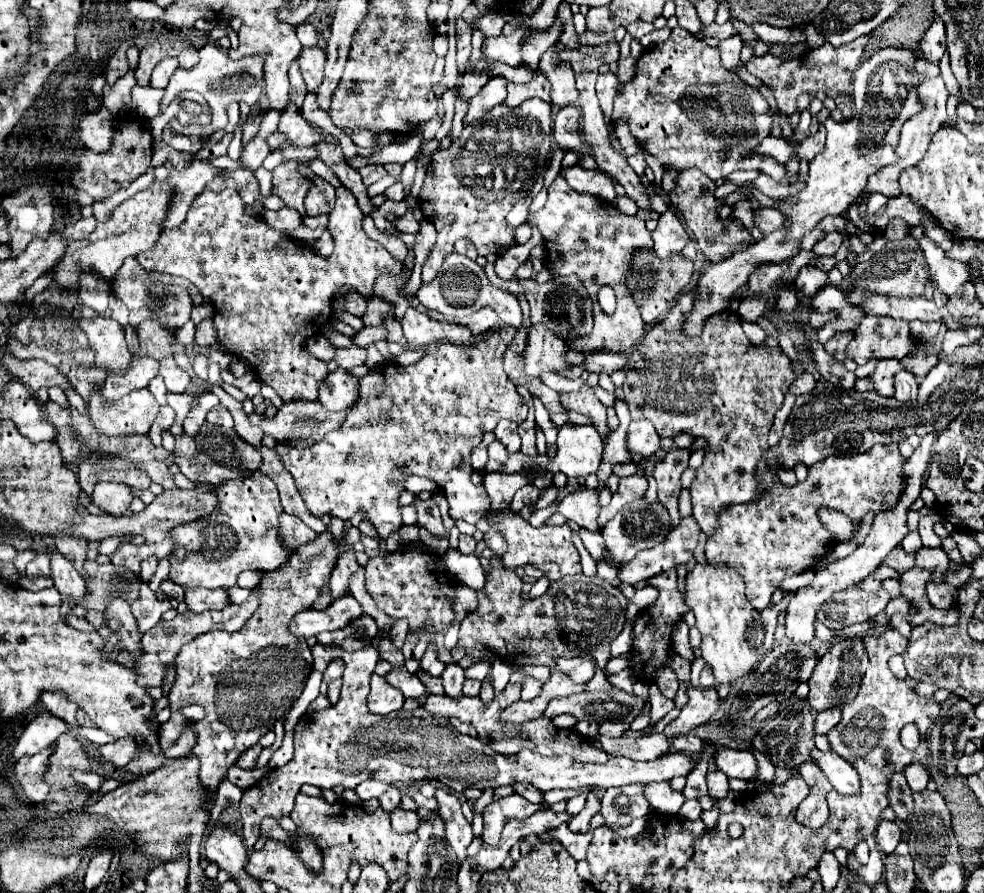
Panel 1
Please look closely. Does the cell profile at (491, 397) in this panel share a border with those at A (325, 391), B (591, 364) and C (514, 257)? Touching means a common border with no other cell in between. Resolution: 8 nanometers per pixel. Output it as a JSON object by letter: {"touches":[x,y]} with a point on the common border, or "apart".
{"A":{"touches":[357,395]},"B":"apart","C":"apart"}

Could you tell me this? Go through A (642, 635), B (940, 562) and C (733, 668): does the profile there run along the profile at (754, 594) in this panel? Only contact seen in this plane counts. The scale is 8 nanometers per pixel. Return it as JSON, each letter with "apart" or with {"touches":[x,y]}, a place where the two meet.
{"A":"apart","B":"apart","C":{"touches":[742,581]}}

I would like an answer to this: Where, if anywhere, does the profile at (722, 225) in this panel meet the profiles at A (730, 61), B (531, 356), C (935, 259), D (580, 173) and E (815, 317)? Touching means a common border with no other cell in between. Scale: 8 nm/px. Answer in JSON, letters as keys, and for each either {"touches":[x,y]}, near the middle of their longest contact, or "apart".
{"A":"apart","B":"apart","C":"apart","D":"apart","E":"apart"}

